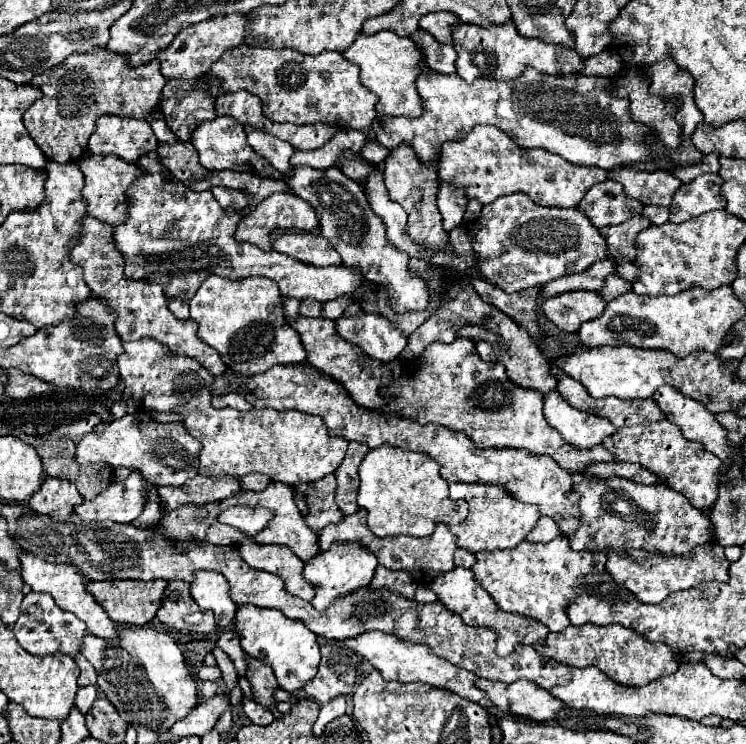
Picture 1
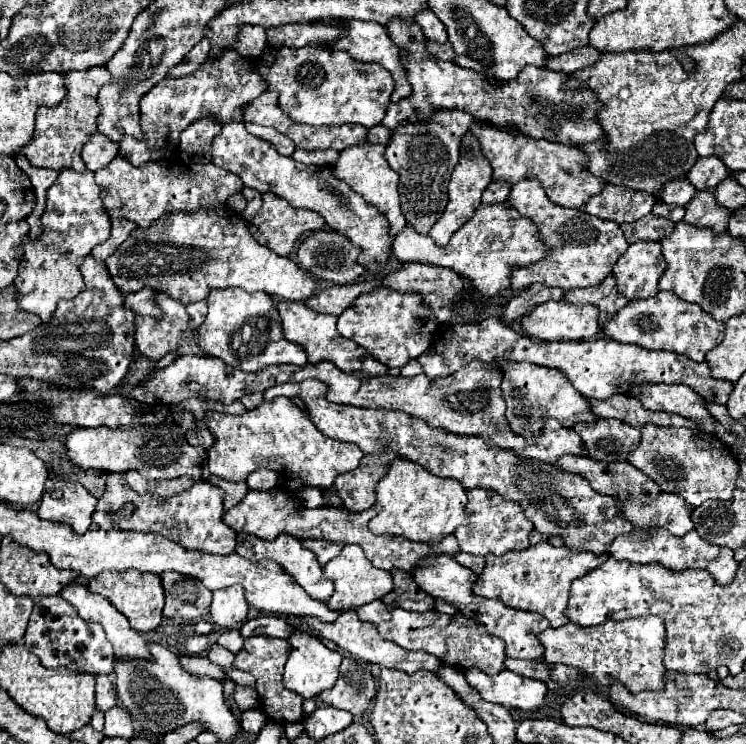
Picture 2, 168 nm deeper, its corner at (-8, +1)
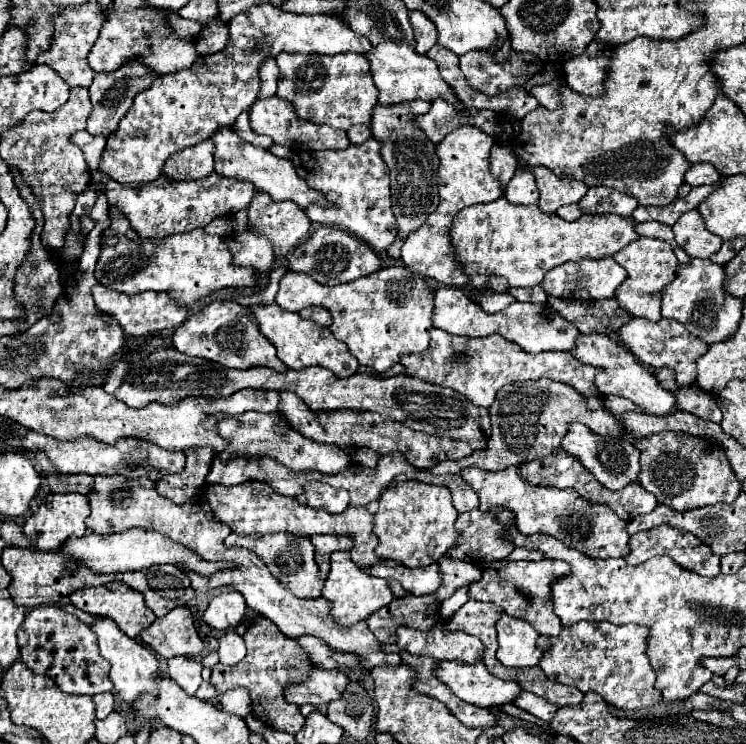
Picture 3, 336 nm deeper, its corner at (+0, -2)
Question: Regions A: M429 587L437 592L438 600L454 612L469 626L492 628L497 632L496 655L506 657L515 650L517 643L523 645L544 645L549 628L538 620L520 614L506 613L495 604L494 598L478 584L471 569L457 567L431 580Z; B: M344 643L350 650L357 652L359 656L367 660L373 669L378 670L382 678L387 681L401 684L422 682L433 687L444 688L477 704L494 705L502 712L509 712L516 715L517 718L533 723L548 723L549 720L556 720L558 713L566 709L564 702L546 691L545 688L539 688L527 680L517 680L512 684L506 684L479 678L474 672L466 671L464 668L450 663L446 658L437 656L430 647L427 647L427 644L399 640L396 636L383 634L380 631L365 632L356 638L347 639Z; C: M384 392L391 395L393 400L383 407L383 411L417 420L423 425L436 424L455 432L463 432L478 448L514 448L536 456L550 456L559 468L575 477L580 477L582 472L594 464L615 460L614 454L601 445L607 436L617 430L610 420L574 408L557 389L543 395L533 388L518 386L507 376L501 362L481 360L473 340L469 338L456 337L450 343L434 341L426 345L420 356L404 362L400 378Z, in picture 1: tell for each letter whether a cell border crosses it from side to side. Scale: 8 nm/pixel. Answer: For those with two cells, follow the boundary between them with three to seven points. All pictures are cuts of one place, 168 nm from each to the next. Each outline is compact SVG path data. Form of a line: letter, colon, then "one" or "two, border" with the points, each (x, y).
A: one
B: two, border (478, 676), (476, 684), (485, 692), (489, 703)
C: two, border (543, 395), (542, 410), (545, 419), (565, 441), (581, 448), (600, 444)

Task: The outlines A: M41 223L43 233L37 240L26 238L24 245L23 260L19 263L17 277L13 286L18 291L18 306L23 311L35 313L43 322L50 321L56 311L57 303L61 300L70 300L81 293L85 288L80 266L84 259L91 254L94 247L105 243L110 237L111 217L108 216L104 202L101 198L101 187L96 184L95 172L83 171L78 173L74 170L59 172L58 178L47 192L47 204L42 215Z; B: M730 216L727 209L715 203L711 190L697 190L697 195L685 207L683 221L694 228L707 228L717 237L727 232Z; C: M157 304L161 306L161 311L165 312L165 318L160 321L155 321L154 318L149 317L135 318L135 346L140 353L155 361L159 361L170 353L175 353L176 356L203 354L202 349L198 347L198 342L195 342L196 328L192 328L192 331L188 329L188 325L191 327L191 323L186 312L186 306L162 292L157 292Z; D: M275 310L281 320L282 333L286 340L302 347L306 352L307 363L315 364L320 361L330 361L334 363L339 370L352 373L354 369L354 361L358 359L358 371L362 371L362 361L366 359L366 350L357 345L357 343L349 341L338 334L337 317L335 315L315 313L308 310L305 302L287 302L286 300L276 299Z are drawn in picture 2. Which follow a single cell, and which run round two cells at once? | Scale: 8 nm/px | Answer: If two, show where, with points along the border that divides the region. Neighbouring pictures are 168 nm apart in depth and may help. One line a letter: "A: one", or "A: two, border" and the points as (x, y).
A: one
B: one
C: one
D: one

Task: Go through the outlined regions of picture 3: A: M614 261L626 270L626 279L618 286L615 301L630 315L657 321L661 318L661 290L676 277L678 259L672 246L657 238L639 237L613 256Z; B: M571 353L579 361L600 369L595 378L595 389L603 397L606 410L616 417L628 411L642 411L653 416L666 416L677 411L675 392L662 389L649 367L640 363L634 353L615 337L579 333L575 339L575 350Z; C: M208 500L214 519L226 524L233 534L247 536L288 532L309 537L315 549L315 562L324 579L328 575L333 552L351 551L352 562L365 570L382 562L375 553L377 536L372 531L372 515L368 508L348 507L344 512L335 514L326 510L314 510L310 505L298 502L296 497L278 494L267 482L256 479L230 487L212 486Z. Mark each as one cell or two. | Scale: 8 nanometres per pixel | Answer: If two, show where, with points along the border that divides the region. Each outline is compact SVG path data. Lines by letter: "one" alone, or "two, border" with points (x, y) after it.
A: one
B: two, border (603, 397), (610, 394), (622, 395), (641, 410)
C: two, border (309, 537), (314, 534), (347, 535), (354, 542), (351, 551)

